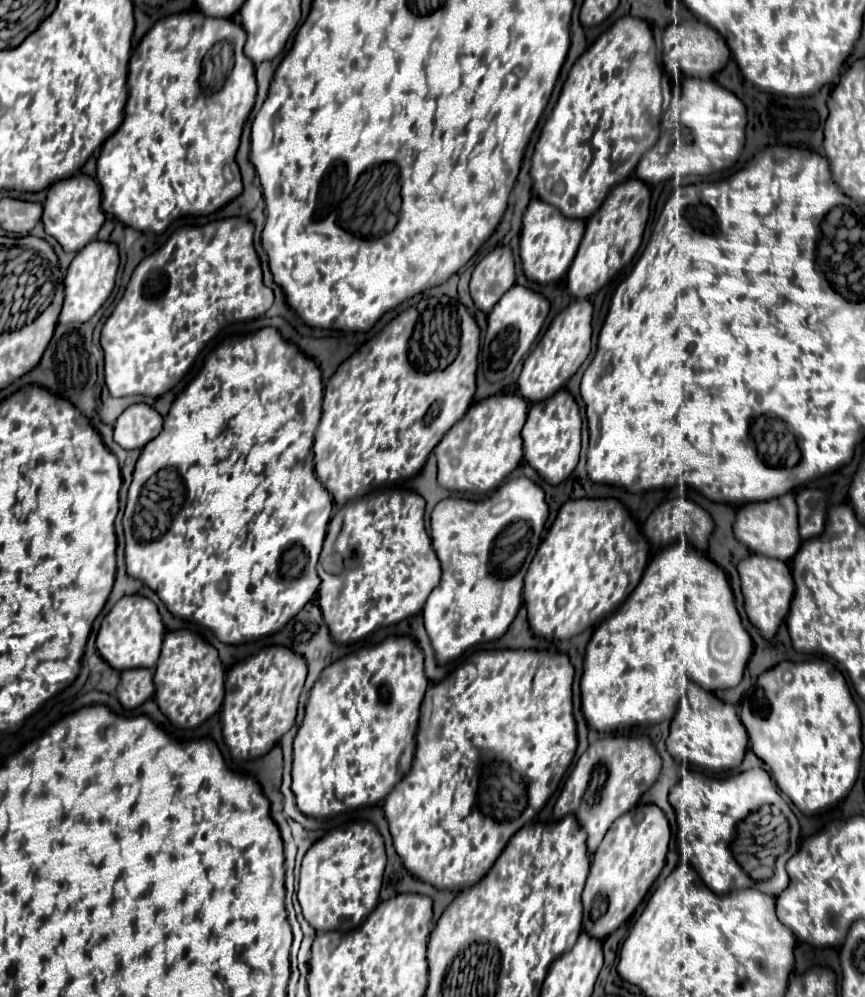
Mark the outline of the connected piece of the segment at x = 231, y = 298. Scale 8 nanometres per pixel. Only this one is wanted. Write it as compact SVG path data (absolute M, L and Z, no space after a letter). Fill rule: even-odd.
M223 218L203 226L185 226L169 240L145 256L133 270L123 298L115 306L101 330L101 348L105 352L105 384L111 396L161 396L169 392L191 368L201 348L217 332L239 320L263 316L273 304L273 290L263 284L261 264L253 248L255 224L245 218Z

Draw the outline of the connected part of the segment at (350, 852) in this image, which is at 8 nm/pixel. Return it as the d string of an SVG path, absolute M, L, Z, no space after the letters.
M353 822L345 828L335 828L335 830L327 832L321 840L317 840L307 850L307 854L301 862L301 880L299 880L297 898L299 898L305 920L315 930L347 932L347 930L355 930L357 926L361 926L365 922L367 914L371 914L371 910L379 902L379 890L381 890L381 882L383 882L385 862L387 862L387 854L385 854L383 838L371 822L365 822L365 824Z

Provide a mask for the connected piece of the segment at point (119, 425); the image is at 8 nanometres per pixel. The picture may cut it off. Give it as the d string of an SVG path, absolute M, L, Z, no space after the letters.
M133 404L115 422L115 442L125 448L143 448L163 428L163 416L149 404Z

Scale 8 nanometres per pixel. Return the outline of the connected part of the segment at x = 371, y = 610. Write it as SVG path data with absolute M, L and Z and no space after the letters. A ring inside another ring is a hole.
M387 490L379 494L369 494L363 498L349 500L337 510L333 520L329 522L317 564L317 572L321 578L317 602L335 642L357 642L381 626L397 624L409 616L415 616L423 608L427 596L441 580L439 558L435 556L435 550L431 546L423 516L425 498L411 490Z

